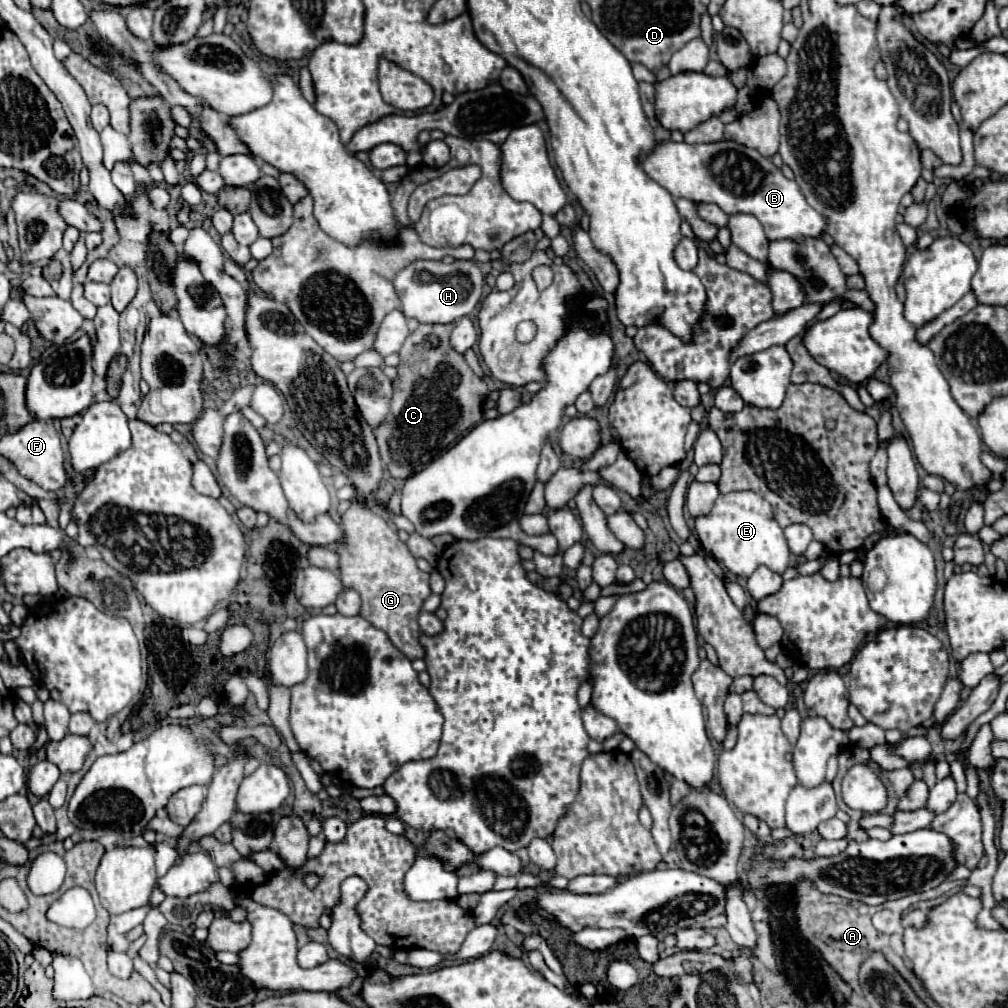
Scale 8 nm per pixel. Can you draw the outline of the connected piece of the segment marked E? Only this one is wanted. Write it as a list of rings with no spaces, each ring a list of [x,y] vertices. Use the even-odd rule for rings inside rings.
[[[733,491],[719,495],[707,517],[695,519],[695,531],[707,553],[737,577],[749,577],[759,565],[783,575],[791,563],[791,553],[783,537],[783,529],[775,521],[773,507],[755,491]]]

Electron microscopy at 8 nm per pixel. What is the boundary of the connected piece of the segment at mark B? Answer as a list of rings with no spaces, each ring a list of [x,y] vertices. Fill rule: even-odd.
[[[717,141],[717,143],[705,143],[705,145],[689,145],[689,143],[659,143],[643,161],[643,171],[663,185],[675,199],[685,197],[693,203],[715,203],[719,205],[727,215],[729,213],[751,213],[755,215],[761,225],[765,227],[765,235],[769,241],[779,239],[791,239],[791,241],[805,241],[809,237],[821,237],[827,229],[827,217],[817,213],[813,207],[809,207],[807,199],[803,197],[799,185],[795,179],[787,179],[781,169],[773,165],[771,159],[763,157],[759,151],[749,149],[745,145],[739,145],[735,141]]]

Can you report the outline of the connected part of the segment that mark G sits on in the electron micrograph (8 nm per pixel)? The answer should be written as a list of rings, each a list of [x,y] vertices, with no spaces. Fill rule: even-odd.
[[[355,503],[349,511],[343,513],[341,527],[345,531],[345,539],[337,543],[339,553],[339,575],[345,587],[355,589],[361,595],[363,607],[361,617],[371,621],[377,629],[385,631],[393,645],[413,659],[423,659],[425,649],[419,645],[419,623],[417,617],[421,613],[423,601],[431,595],[429,575],[419,571],[415,557],[409,553],[407,545],[397,537],[397,531],[387,523],[385,517],[371,511],[369,507],[359,507]]]

